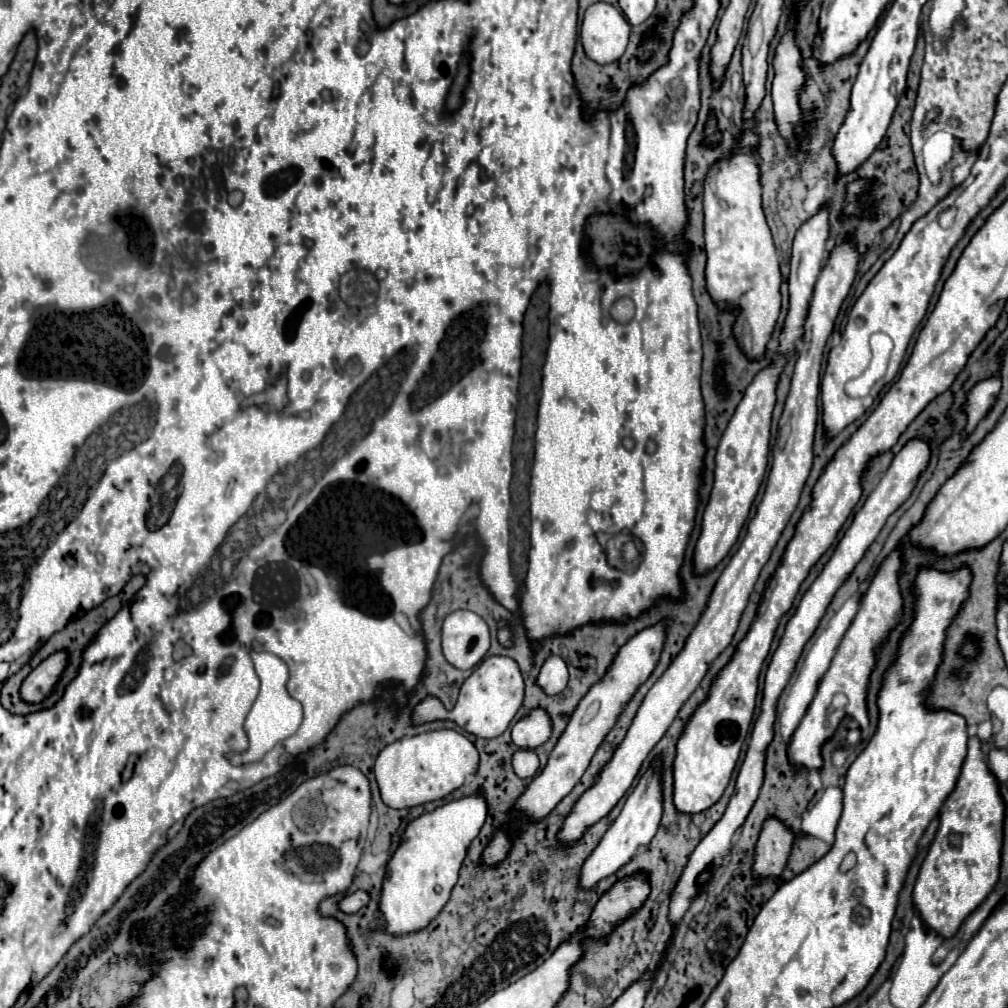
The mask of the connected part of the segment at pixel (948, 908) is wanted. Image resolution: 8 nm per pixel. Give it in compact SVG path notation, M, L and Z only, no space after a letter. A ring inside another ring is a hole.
M974 736L968 740L968 754L964 758L958 782L940 808L940 826L920 866L912 892L914 910L918 912L920 920L930 932L942 938L952 938L958 932L964 918L972 914L994 890L1000 878L1004 810L1006 804L1000 796L998 780L990 772L984 756L984 742L978 736ZM950 832L960 832L960 848L950 846Z

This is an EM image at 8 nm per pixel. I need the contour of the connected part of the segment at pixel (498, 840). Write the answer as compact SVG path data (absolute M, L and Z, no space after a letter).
M500 828L500 830L494 832L490 844L488 844L486 850L484 850L484 864L494 866L494 864L502 862L502 860L506 858L508 850L510 850L510 836L508 836L506 830Z

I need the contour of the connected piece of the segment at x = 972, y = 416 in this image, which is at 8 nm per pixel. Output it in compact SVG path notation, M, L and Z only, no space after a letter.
M990 378L974 386L974 390L968 394L968 404L966 404L966 412L968 412L966 432L972 432L978 420L984 418L984 414L996 402L998 390L1000 390L1000 378Z

